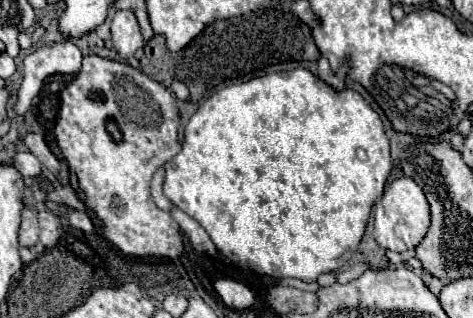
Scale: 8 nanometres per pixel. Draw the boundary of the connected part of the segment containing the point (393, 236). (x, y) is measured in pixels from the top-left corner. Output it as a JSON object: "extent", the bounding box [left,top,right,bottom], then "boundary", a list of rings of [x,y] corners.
{"extent":[373,175,429,251],"boundary":[[[405,175],[393,179],[385,187],[385,195],[373,207],[373,213],[375,213],[373,237],[383,249],[389,249],[389,251],[415,249],[423,241],[429,229],[429,203],[425,199],[425,193],[411,177],[405,177]]]}

